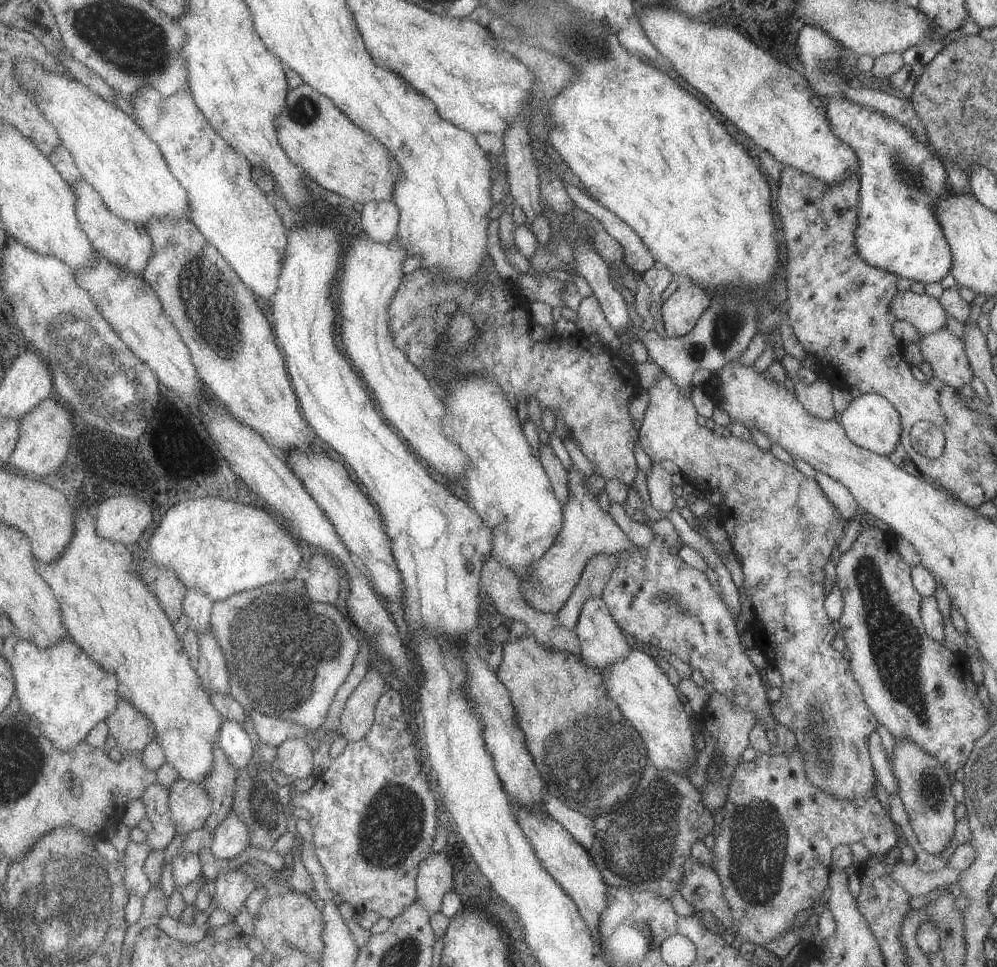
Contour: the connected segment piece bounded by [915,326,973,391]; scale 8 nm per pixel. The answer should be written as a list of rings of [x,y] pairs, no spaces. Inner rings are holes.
[[[941,327],[916,340],[922,360],[932,368],[932,376],[957,389],[973,376],[964,344],[949,328]]]

